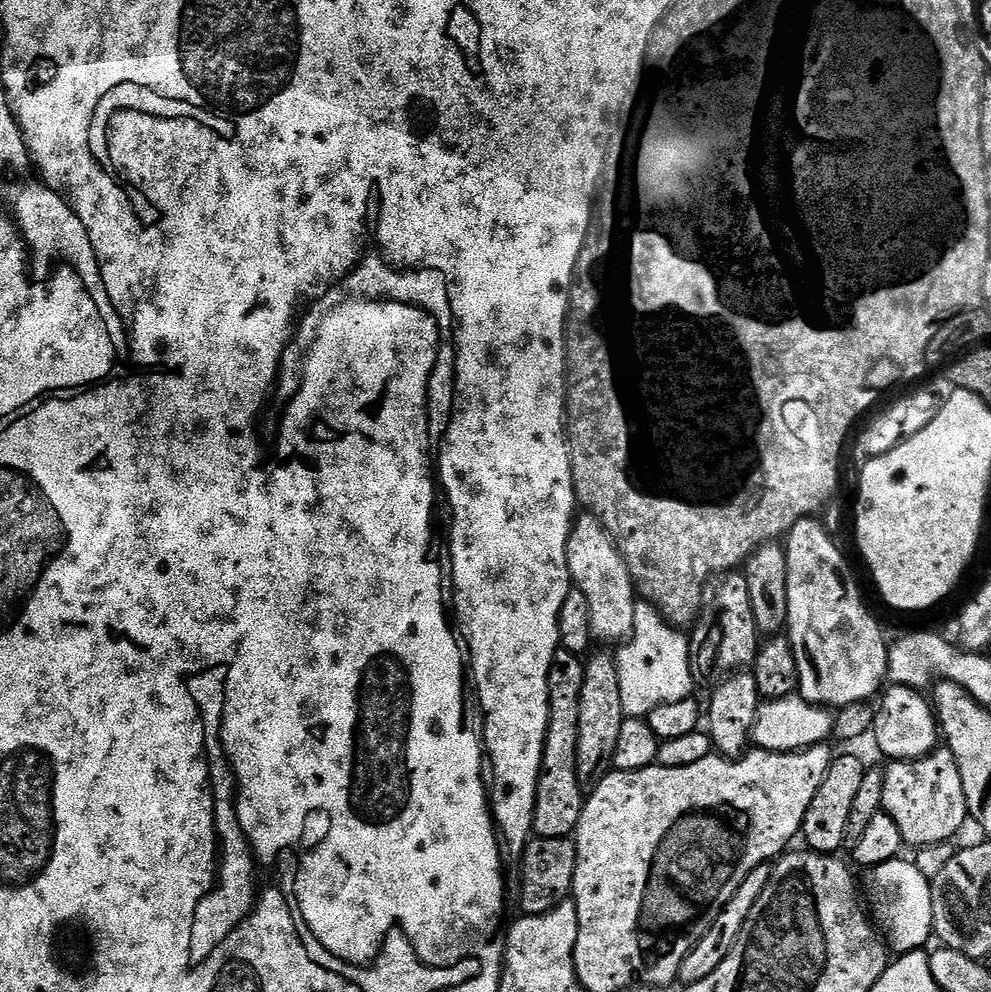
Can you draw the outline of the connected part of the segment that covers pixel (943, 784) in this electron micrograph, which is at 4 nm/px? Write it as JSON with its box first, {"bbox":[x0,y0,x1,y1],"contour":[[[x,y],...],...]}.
{"bbox":[882,746,969,850],"contour":[[[946,746],[917,760],[898,760],[884,768],[882,808],[898,822],[905,845],[919,850],[928,844],[946,842],[969,819],[962,774],[954,763],[954,754]]]}

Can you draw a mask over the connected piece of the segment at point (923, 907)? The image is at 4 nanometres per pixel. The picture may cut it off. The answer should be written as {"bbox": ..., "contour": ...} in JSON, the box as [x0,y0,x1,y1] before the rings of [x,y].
{"bbox":[862,858,934,953],"contour":[[[897,858],[867,869],[862,888],[870,905],[870,916],[893,953],[915,952],[934,936],[932,927],[932,885],[911,859]]]}

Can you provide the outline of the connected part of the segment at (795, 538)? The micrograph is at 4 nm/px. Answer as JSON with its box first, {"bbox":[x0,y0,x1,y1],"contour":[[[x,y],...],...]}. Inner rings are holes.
{"bbox":[786,518,889,709],"contour":[[[805,518],[792,527],[786,536],[788,554],[788,623],[786,635],[792,644],[796,659],[800,686],[799,695],[811,704],[827,706],[829,709],[845,708],[850,702],[871,701],[872,695],[885,687],[888,675],[889,641],[884,641],[884,632],[880,624],[868,613],[860,592],[856,589],[856,580],[844,561],[838,545],[832,541],[833,533],[828,531],[816,518]]]}

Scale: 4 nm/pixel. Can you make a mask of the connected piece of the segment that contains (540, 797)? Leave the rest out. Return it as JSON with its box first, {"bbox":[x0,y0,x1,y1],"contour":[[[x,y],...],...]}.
{"bbox":[532,650,586,838],"contour":[[[557,650],[548,675],[548,732],[544,735],[544,753],[532,811],[532,832],[542,838],[571,837],[582,818],[586,792],[580,787],[576,751],[583,677],[584,660],[573,652]]]}

